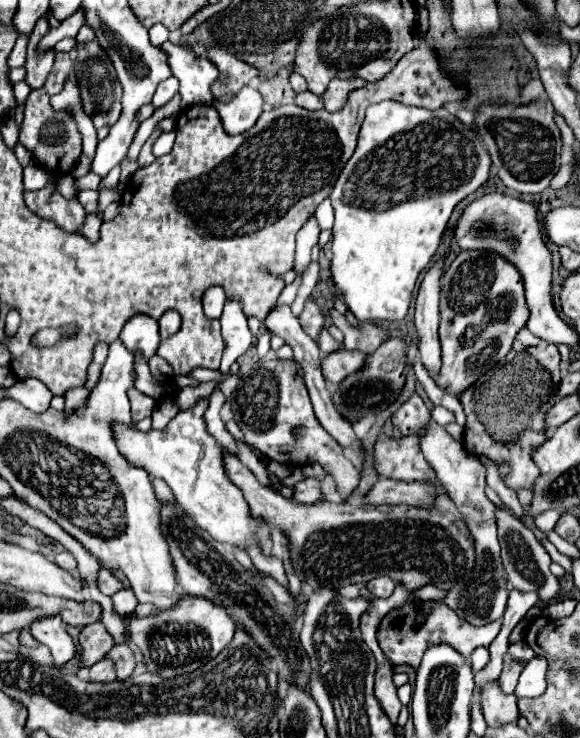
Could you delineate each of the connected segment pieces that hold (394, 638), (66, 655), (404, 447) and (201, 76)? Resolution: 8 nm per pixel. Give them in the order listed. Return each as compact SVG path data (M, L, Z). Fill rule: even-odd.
M406 601L402 607L392 609L380 623L378 627L378 643L382 651L392 659L392 661L404 661L406 665L418 669L422 655L428 647L432 645L450 645L454 651L458 651L462 657L470 657L472 651L478 645L490 645L492 639L500 631L500 621L488 623L488 625L470 625L468 621L460 619L448 605L444 603L434 603L430 613L424 617L424 621L418 625L418 613L420 605L414 601Z
M52 615L52 617L40 617L36 621L30 623L30 631L32 637L40 643L44 643L54 657L54 665L64 665L66 661L70 661L76 653L76 647L72 643L72 637L66 633L64 623L60 619L60 615Z
M380 433L374 443L374 469L380 477L406 483L428 483L432 485L436 499L446 495L434 469L426 463L416 435L392 439L386 433Z
M166 41L160 49L168 55L168 67L172 75L180 81L180 109L192 105L210 105L212 93L210 85L218 77L214 63L208 63L204 57L196 57L190 49Z

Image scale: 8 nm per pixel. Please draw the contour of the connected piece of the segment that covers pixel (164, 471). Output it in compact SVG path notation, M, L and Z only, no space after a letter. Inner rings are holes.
M210 397L198 399L194 407L180 411L162 431L150 429L144 433L134 425L112 423L114 441L120 453L134 467L144 469L150 477L162 479L172 489L176 503L196 521L198 527L206 529L216 541L238 547L256 543L266 555L270 555L270 527L252 519L242 491L226 475L224 449L206 433L204 411L208 409L208 401Z

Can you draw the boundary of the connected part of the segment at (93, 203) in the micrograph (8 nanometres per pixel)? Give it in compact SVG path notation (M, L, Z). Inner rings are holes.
M80 191L78 193L78 201L84 205L86 213L98 213L98 191Z

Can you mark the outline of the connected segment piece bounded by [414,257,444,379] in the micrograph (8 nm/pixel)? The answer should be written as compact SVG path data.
M444 257L438 259L430 271L426 273L420 293L416 299L416 335L418 349L422 357L422 365L430 373L430 377L438 377L440 373L440 341L438 341L438 295L440 295L440 275L442 275Z

